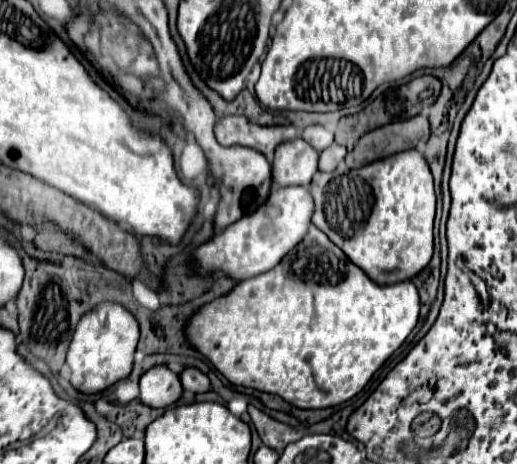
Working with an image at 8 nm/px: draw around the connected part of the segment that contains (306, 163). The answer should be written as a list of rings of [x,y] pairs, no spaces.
[[[302,138],[284,142],[276,148],[272,180],[278,186],[308,186],[318,170],[318,152]]]

